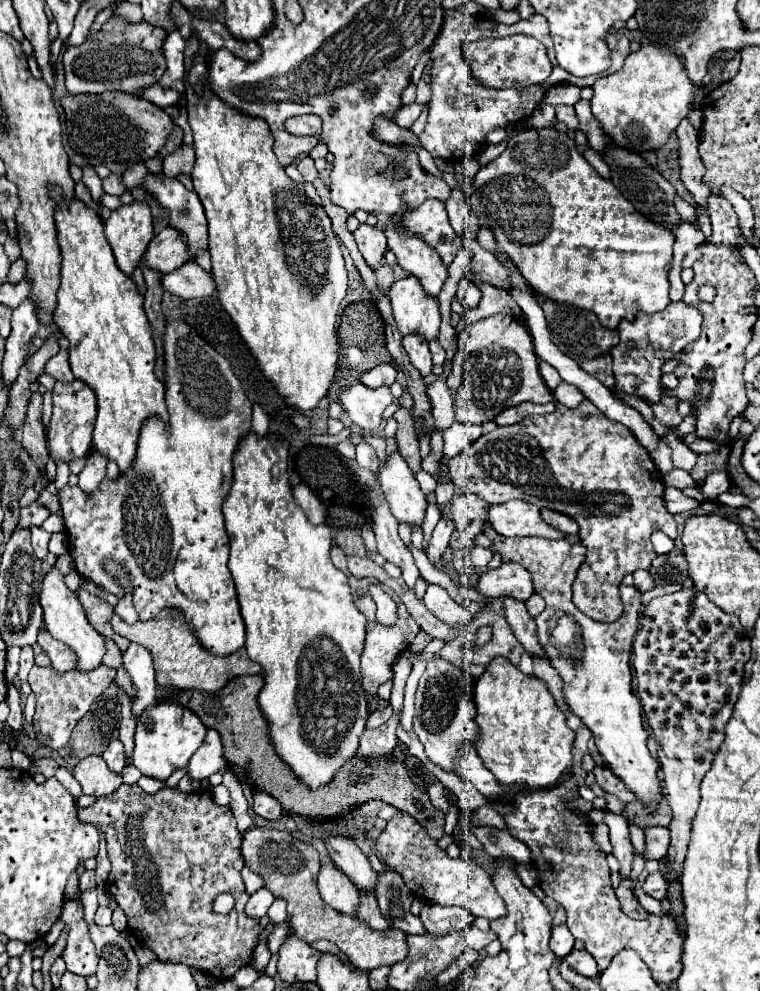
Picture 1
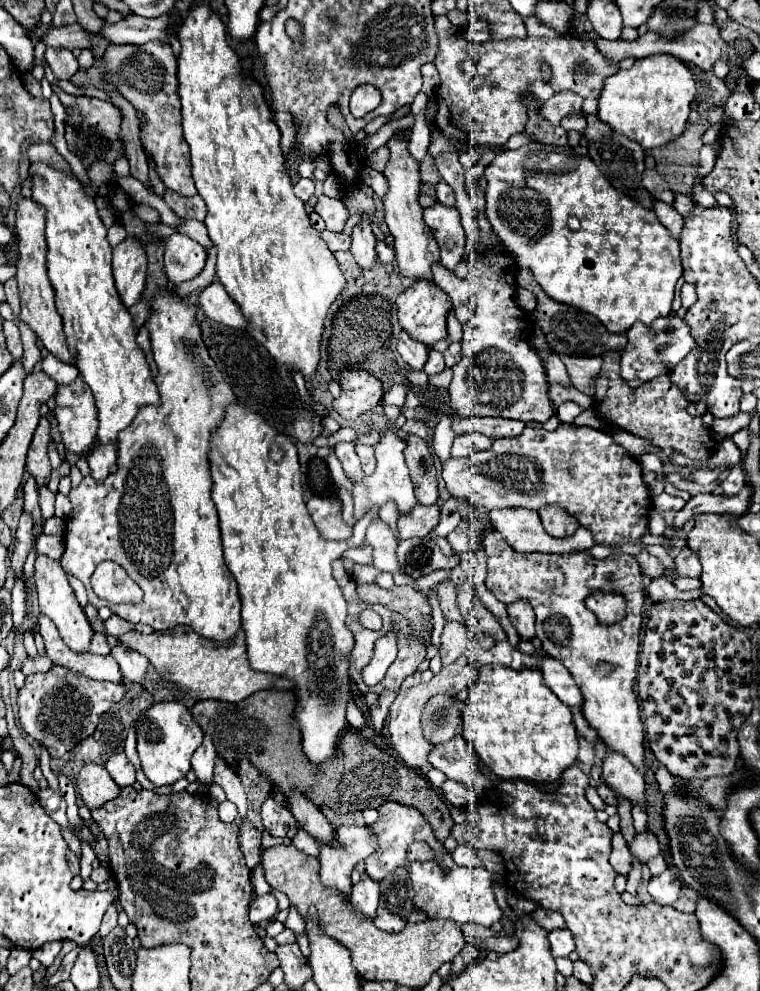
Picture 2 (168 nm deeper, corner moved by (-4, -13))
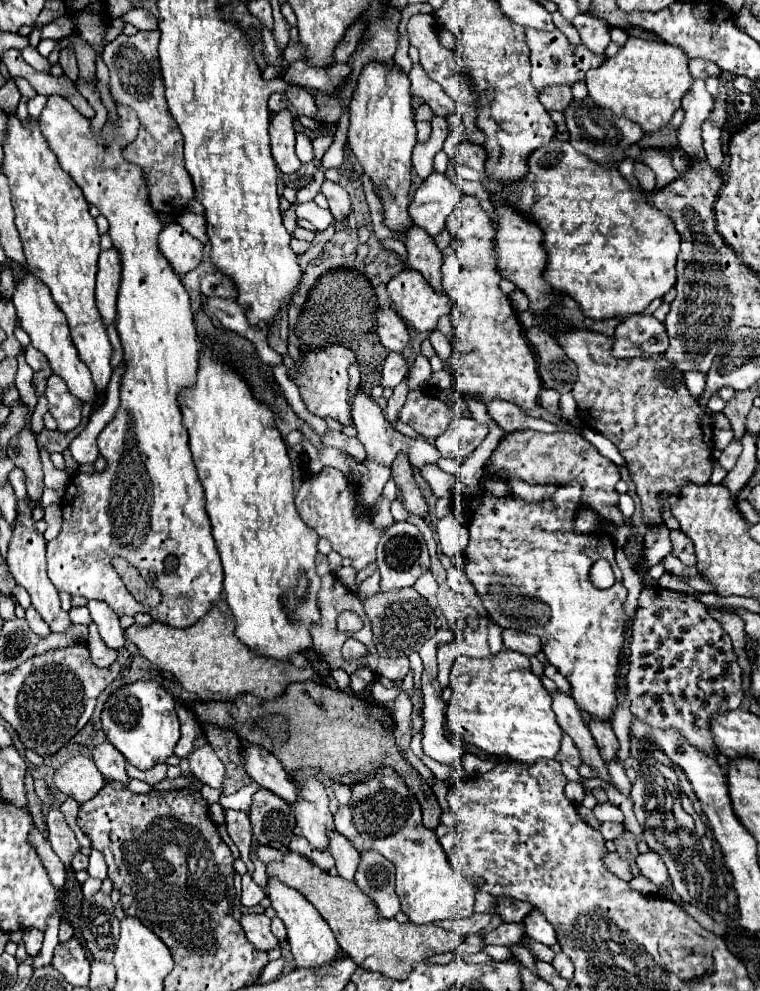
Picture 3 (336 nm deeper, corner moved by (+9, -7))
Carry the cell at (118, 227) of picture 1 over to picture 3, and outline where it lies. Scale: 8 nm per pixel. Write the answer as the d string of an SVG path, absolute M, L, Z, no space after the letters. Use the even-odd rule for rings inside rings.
M115 248L99 254L97 272L97 308L105 324L111 324L117 316L117 292L121 282L121 254Z

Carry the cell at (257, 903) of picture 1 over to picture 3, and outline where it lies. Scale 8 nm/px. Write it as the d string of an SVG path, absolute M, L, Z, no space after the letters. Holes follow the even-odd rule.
M249 874L242 876L242 893L241 903L246 907L253 907L261 902L266 897L263 889L253 882L253 878Z

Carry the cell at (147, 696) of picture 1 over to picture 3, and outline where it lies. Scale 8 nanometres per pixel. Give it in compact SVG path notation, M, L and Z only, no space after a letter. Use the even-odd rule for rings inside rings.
M98 600L88 601L87 608L89 608L91 618L99 628L99 636L107 644L107 648L121 650L125 646L125 636L119 626L119 616L107 604Z

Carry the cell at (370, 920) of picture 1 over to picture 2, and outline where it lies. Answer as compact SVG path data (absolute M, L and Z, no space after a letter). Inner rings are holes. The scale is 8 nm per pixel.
M362 874L360 882L356 882L352 886L352 898L350 902L354 904L356 912L374 918L376 916L376 908L378 908L378 882L368 878L368 874Z

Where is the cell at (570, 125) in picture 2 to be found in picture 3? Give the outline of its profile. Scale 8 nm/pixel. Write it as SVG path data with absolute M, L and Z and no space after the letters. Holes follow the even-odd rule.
M547 88L547 92L539 94L539 100L549 112L551 110L563 112L573 102L573 96L571 96L571 88Z

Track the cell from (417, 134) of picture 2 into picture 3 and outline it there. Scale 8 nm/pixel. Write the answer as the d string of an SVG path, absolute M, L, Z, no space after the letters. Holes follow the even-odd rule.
M413 66L409 80L411 80L411 96L422 98L435 115L449 116L449 114L455 113L457 104L443 92L443 88L439 88L439 84L435 84L431 78L427 78L427 74L423 72L421 66Z

